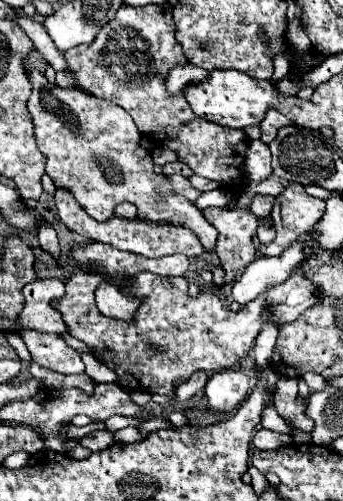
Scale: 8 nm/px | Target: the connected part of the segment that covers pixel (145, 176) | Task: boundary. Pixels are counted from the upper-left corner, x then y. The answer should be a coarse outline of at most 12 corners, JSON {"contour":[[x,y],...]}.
{"contour":[[39,70],[27,110],[45,172],[95,220],[131,202],[207,252],[215,228],[153,172],[123,108]]}

